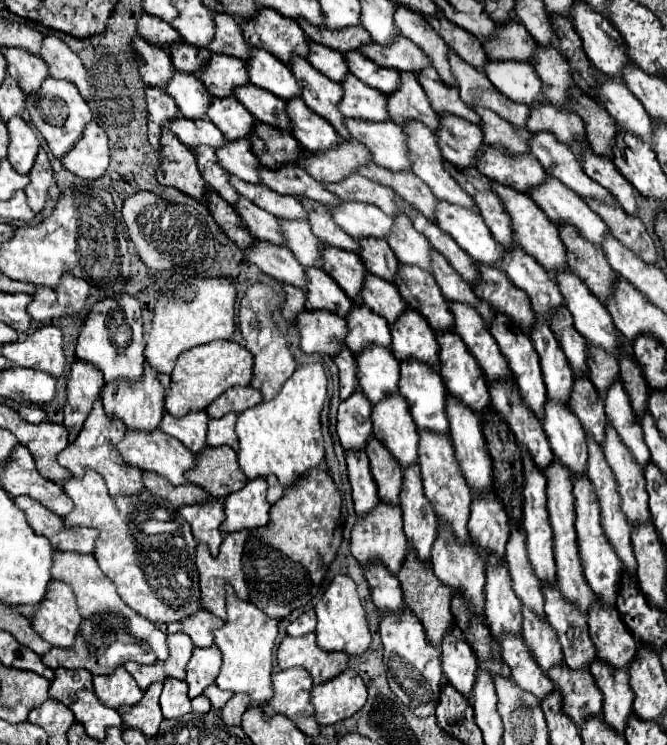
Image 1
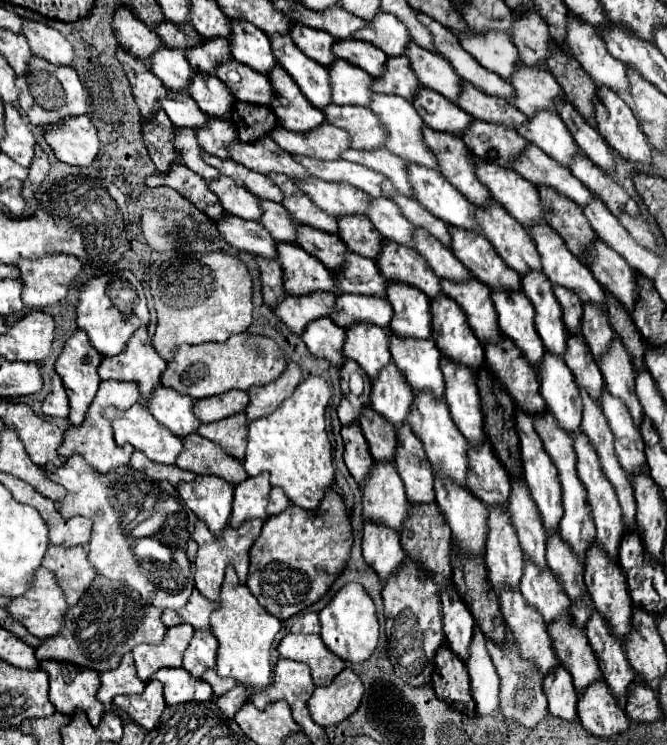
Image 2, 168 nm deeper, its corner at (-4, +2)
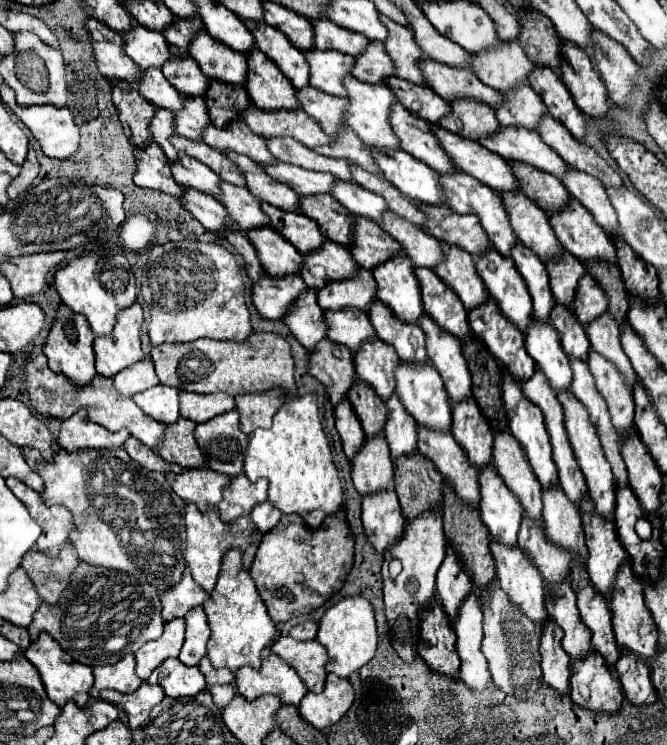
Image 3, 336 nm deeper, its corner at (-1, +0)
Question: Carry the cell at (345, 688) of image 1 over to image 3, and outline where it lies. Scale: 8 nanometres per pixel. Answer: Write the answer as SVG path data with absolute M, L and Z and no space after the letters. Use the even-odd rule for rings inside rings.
M329 673L323 693L307 693L299 701L299 715L317 729L335 725L353 703L353 687L347 679Z

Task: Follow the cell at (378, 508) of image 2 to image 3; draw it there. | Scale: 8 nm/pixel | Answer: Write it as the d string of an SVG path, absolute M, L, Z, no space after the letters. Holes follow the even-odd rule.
M383 433L367 437L363 447L351 459L351 477L355 489L361 495L393 489L393 475L393 459L389 455L389 447L383 439Z

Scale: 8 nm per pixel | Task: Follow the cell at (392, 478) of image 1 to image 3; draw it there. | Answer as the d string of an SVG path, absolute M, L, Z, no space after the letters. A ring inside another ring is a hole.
M355 379L355 383L347 391L347 399L351 401L367 437L383 431L383 425L387 419L387 407L379 399L373 387L363 383L361 379Z

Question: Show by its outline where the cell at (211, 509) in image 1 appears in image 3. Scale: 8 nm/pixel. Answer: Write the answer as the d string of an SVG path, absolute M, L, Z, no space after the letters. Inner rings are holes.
M183 469L179 475L167 473L167 481L185 503L195 503L205 511L207 505L217 505L223 499L223 489L231 477L213 469Z

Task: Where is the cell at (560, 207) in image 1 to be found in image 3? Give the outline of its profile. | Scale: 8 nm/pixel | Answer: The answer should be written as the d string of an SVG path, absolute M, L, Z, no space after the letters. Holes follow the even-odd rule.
M503 127L499 135L491 135L491 139L479 139L479 143L503 159L529 163L555 177L563 177L567 171L565 161L541 141L539 133L523 127Z

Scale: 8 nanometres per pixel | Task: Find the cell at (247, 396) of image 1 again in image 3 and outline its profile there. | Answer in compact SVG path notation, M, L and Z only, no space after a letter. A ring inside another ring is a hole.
M179 391L179 407L181 407L179 409L181 417L191 419L195 423L205 423L215 415L235 409L235 401L227 393L199 395L189 391Z

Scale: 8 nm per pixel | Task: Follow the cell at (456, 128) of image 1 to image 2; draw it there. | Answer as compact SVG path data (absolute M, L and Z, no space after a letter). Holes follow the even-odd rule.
M420 89L418 97L414 99L414 107L424 119L424 123L434 131L462 137L462 131L472 125L472 117L466 111L430 89Z

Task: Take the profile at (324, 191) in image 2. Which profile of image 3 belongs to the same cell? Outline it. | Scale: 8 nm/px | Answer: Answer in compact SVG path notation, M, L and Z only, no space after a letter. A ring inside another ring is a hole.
M283 161L271 163L265 171L279 183L289 185L299 197L329 193L333 187L333 181L335 181L333 175L319 173L319 171L307 171L303 167L295 167L295 165L283 163Z

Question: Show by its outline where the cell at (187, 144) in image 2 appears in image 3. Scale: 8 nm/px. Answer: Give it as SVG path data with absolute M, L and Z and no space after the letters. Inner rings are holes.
M155 107L155 119L151 119L151 139L163 149L169 161L177 161L177 149L169 143L169 135L173 135L173 113Z

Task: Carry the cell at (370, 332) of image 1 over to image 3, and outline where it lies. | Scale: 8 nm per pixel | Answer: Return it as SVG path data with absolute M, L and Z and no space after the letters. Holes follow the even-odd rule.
M359 267L359 279L343 279L343 283L327 283L327 287L319 289L317 303L323 311L347 307L369 311L369 305L375 301L375 291L377 283L373 273Z

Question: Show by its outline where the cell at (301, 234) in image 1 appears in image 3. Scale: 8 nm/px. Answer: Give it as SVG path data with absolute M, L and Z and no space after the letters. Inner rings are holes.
M219 183L219 201L227 207L227 213L235 223L239 223L239 231L249 231L253 227L269 225L269 217L261 211L261 201L255 199L245 187L235 187L231 183Z

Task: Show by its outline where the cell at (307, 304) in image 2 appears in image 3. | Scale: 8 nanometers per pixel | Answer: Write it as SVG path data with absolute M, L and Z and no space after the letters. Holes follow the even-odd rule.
M263 275L259 283L253 283L253 303L263 317L281 319L287 313L287 307L305 289L307 285L299 275L287 275L287 279L271 279L271 275Z

